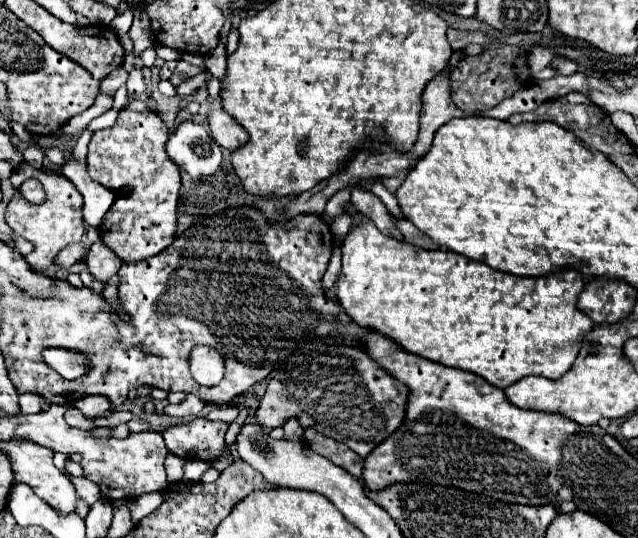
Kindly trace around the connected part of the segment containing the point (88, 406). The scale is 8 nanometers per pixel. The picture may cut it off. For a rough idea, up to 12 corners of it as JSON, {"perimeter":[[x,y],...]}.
{"perimeter":[[84,397],[78,409],[86,417],[100,417],[110,411],[106,397]]}

